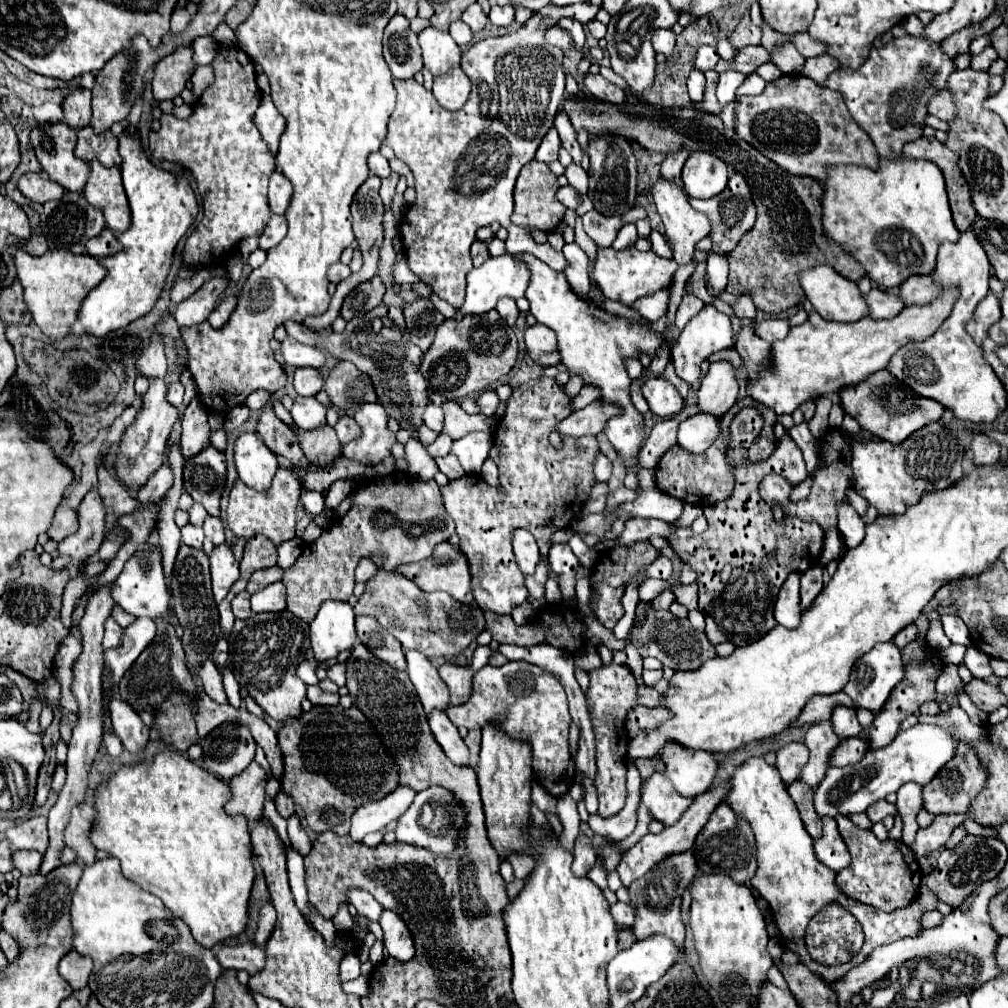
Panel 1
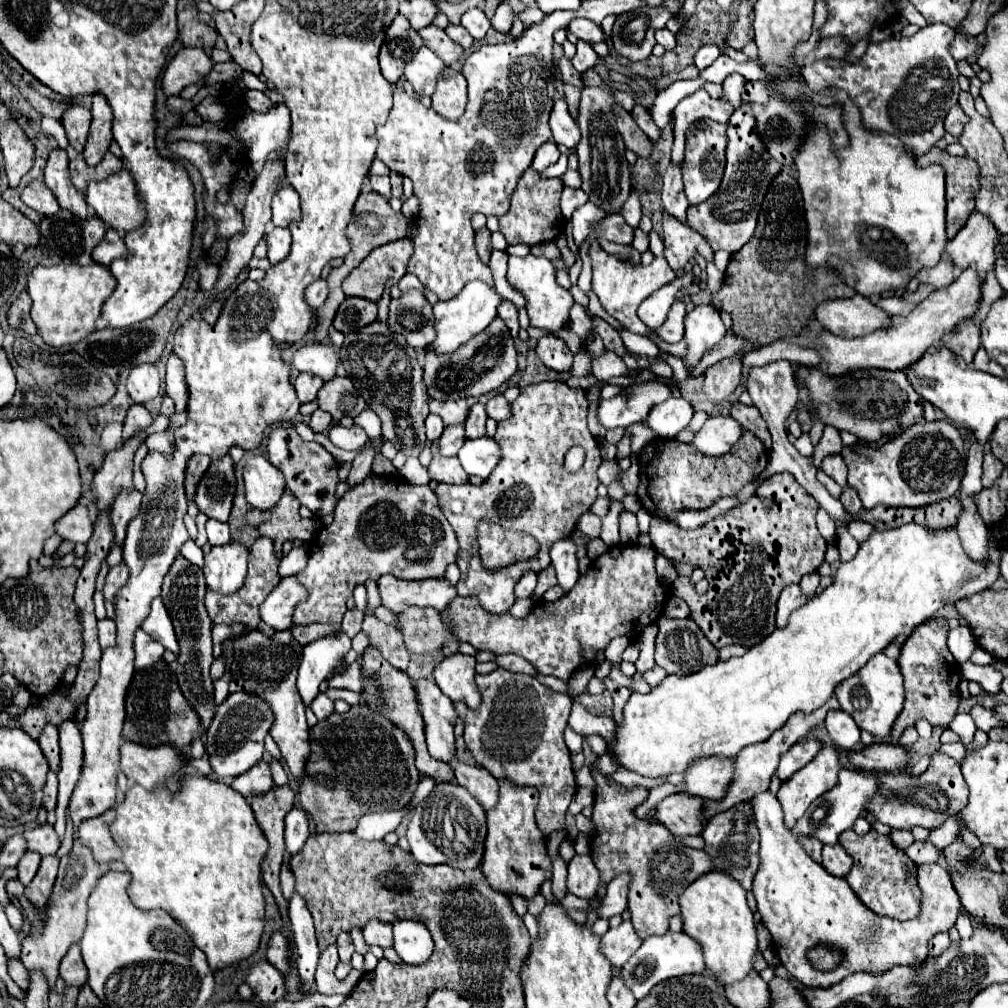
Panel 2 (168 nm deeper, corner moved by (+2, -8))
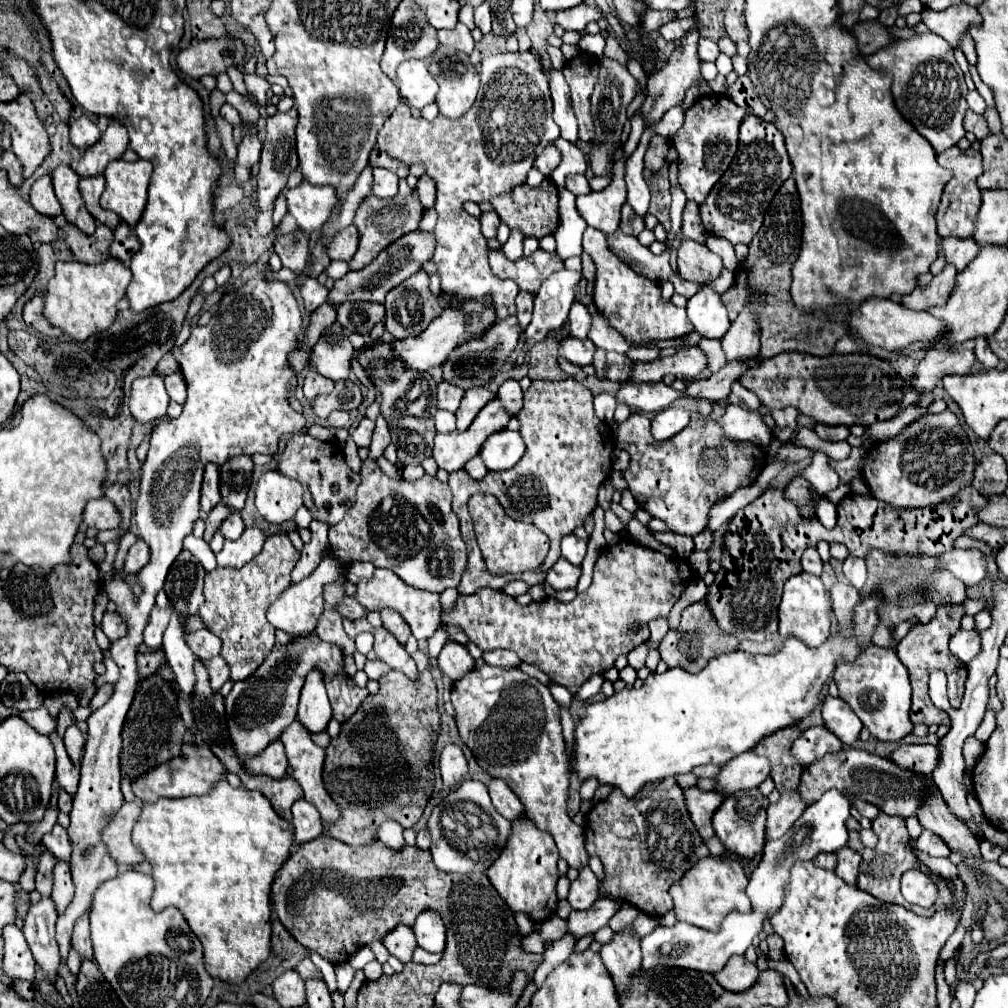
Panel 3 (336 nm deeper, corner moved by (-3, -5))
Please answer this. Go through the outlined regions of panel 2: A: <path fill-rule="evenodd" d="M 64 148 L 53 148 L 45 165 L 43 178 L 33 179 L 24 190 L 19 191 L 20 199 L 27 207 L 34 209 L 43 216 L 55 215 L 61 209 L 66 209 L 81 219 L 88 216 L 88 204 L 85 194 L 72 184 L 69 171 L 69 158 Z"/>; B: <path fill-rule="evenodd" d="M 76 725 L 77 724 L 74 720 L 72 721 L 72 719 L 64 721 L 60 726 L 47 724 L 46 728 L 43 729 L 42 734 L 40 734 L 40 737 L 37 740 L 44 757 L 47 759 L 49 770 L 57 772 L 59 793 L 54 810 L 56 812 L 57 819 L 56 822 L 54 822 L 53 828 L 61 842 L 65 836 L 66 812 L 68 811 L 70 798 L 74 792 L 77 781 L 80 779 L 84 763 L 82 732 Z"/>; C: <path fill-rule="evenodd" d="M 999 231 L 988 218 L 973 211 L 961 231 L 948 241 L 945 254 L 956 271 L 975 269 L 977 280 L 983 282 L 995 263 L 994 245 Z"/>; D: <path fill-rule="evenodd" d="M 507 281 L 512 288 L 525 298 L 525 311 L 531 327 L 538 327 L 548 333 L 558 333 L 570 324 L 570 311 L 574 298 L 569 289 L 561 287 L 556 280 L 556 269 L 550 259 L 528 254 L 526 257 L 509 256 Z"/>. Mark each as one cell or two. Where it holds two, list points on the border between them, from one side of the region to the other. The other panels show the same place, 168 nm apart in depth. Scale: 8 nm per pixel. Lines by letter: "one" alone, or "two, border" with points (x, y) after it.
A: two, border (43, 178), (45, 186), (54, 195), (60, 207)
B: two, border (58, 726), (59, 762), (57, 771)
C: one
D: one

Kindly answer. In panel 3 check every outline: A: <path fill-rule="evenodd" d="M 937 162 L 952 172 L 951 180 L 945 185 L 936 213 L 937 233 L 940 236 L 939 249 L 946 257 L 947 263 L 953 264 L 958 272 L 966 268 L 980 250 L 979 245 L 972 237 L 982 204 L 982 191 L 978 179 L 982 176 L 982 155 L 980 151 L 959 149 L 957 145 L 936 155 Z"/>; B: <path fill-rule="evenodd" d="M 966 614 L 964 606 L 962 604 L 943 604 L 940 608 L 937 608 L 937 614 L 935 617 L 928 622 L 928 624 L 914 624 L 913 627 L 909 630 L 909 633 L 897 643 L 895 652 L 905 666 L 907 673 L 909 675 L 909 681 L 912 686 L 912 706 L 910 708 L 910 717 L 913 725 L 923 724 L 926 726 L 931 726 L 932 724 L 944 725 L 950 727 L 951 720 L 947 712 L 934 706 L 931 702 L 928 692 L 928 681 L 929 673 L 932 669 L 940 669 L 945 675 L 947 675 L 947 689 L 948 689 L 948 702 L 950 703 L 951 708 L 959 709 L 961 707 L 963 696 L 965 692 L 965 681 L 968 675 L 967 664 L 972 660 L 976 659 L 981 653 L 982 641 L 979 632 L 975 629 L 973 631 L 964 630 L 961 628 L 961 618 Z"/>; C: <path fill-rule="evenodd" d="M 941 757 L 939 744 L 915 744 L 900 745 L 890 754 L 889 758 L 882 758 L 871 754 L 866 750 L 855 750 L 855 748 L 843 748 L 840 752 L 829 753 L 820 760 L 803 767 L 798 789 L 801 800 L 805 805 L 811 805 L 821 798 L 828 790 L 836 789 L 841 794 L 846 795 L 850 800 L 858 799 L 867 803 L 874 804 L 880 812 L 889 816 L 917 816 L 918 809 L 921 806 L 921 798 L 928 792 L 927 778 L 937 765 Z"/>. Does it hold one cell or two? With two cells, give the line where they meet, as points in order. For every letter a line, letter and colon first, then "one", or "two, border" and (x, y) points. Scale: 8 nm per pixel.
A: two, border (971, 237), (949, 236), (941, 240)
B: two, border (961, 628), (949, 639), (948, 647), (966, 665)
C: two, border (888, 758), (901, 767), (919, 772), (926, 778)

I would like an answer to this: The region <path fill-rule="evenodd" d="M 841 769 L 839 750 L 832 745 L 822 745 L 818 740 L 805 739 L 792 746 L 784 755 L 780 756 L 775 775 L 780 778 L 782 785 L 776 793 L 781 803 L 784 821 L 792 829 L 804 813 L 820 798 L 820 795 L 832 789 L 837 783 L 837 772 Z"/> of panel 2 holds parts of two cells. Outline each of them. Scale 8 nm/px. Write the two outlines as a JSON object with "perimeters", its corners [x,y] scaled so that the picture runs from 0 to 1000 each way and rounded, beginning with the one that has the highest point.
{"perimeters":[[[[799,733],[793,735],[790,740],[786,740],[778,749],[774,750],[773,759],[769,765],[769,769],[776,776],[782,776],[782,773],[790,767],[790,765],[799,761],[804,757],[813,745],[815,738],[809,733]]],[[[815,739],[813,745],[799,761],[790,765],[782,776],[777,776],[773,785],[770,787],[772,795],[775,797],[778,814],[782,821],[786,822],[792,813],[797,811],[798,807],[809,796],[809,793],[813,792],[813,789],[825,783],[830,777],[830,766],[834,763],[832,753],[832,744],[829,744],[825,739]]]]}

